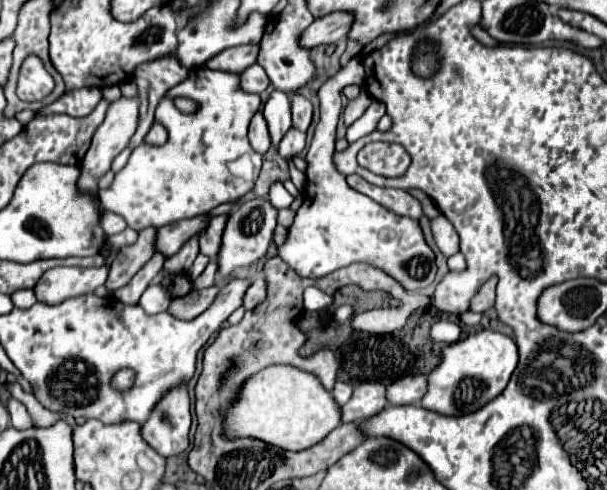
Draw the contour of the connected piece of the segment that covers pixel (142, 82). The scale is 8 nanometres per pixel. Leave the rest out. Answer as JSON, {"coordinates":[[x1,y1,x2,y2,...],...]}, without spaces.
{"coordinates":[[167,55,167,59,153,59,151,63,143,63,135,69,135,83,139,87,139,125,129,141,129,149,135,149,143,143,143,137,153,125,153,113,159,105,163,93,167,93,171,87,179,85,183,79,187,79,189,69,185,69,175,55]]}

